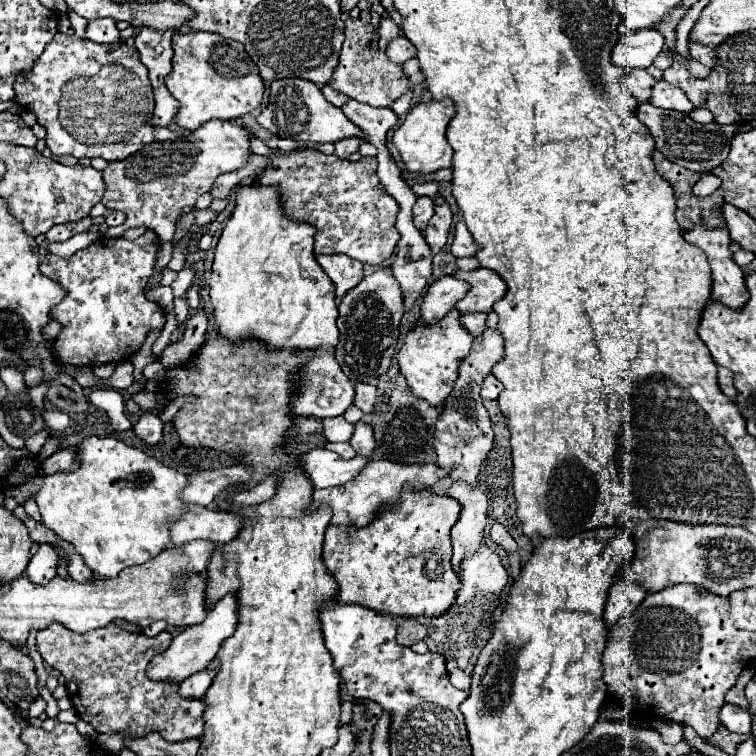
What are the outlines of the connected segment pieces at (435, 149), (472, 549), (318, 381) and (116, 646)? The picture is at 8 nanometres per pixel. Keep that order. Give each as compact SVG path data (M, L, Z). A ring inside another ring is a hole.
M442 99L442 101L428 101L428 103L418 103L416 107L410 109L406 115L404 123L396 129L392 141L396 149L402 155L402 161L410 173L418 175L428 175L438 169L450 167L452 165L452 147L446 141L446 127L454 115L454 101L452 99Z
M456 481L450 489L448 489L448 495L456 501L462 503L462 513L460 513L460 519L458 523L452 527L452 543L454 543L454 557L452 557L452 565L454 565L454 571L460 575L460 563L468 557L468 555L474 555L480 545L484 543L484 527L486 527L486 509L488 509L488 497L484 493L484 489L480 485L466 485L462 481Z
M252 183L252 185L246 185L246 187L240 187L236 191L236 207L232 211L232 217L228 219L220 239L218 239L218 245L216 245L216 251L214 251L214 265L212 265L212 277L210 277L210 297L212 297L212 305L214 305L214 323L218 327L218 333L228 337L230 341L240 341L248 335L256 337L256 339L262 339L268 347L274 347L274 349L282 349L282 347L292 347L292 349L314 349L316 355L308 361L308 365L300 371L298 379L298 395L292 399L292 413L294 415L302 415L302 417L318 417L318 419L326 419L326 417L336 417L336 415L342 415L352 403L354 403L354 385L350 383L350 379L342 373L336 357L334 357L334 347L338 343L338 327L336 327L336 319L338 319L338 305L336 305L336 297L334 297L334 287L332 287L332 279L328 279L328 275L322 271L322 267L318 265L316 261L316 255L314 255L314 235L316 235L316 229L310 225L310 223L304 223L304 221L292 221L284 215L282 211L282 199L280 199L280 191L274 189L274 187L260 187L258 183Z
M52 623L48 629L38 631L36 635L36 649L52 669L58 669L66 677L68 697L78 713L80 719L90 723L98 733L118 733L128 737L144 737L152 731L160 733L166 741L186 741L194 737L202 737L202 699L182 699L178 695L178 685L174 683L154 683L146 677L146 665L154 655L164 651L172 641L172 635L162 631L156 637L136 635L130 633L114 623L106 625L104 629L88 631L88 633L72 633L60 623Z

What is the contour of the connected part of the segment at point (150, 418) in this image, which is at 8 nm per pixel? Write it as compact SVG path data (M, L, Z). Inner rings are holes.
M144 413L140 417L140 421L134 425L134 433L144 445L156 445L162 439L162 421L160 421L160 417L156 417L152 413Z

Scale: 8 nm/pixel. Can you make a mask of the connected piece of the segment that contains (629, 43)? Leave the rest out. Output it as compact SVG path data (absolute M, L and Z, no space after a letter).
M640 29L634 35L622 37L612 53L612 59L620 67L646 69L658 57L664 47L664 37L656 29Z

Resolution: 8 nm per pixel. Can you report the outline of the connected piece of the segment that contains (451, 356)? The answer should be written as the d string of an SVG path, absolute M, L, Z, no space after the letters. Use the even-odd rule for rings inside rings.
M452 309L438 323L414 325L408 331L406 341L398 353L400 371L404 373L412 393L420 399L426 399L430 405L444 403L444 399L452 391L452 385L458 379L460 361L468 355L472 341L474 341L474 337L468 335L468 331L464 331L464 327L460 323L460 311L458 309Z

